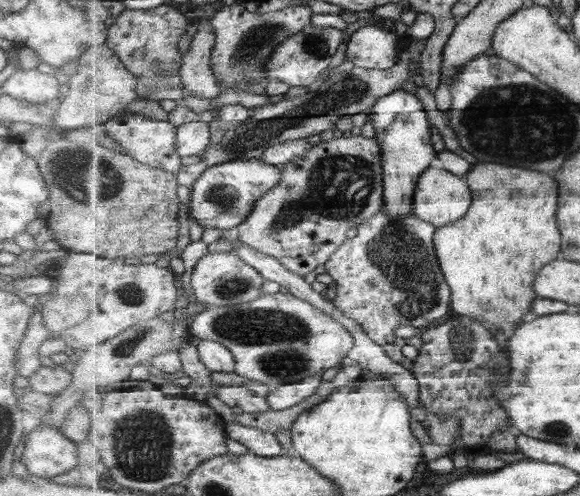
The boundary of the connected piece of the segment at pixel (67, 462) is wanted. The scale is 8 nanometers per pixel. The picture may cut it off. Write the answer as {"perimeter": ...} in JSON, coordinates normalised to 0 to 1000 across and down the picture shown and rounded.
{"perimeter":[[[69,853],[47,875],[34,931],[47,946],[48,958],[86,966],[131,940],[131,899],[129,893],[116,889],[98,863],[86,863]]]}

